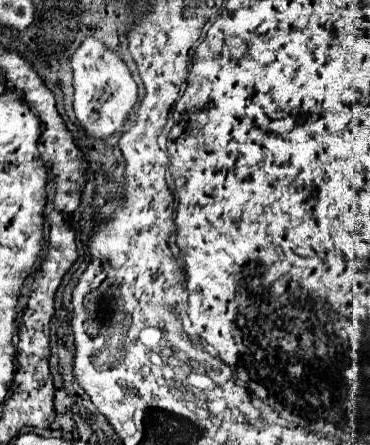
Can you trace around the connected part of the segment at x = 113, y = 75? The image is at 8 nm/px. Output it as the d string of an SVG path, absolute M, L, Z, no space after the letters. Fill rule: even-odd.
M88 37L72 56L73 88L75 100L73 110L81 126L91 138L107 138L115 134L127 122L127 116L137 102L137 84L119 56L113 56L105 44L99 44L94 37Z

